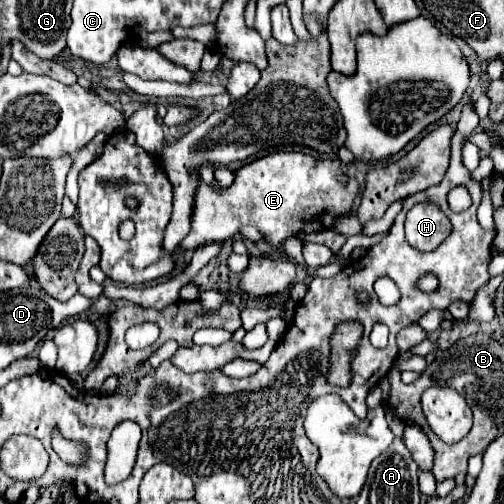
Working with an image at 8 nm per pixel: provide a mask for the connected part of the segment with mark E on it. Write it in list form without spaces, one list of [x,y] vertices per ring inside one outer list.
[[[285,151],[285,153],[267,155],[249,165],[243,165],[241,169],[235,171],[235,183],[227,189],[217,191],[201,181],[199,193],[195,193],[195,213],[191,213],[191,233],[181,241],[181,245],[193,251],[203,241],[225,241],[229,237],[239,235],[241,225],[255,225],[269,239],[269,245],[263,245],[263,243],[257,245],[259,251],[267,253],[267,255],[277,251],[281,255],[281,241],[305,231],[307,221],[317,219],[323,211],[331,213],[333,219],[337,219],[345,213],[351,213],[353,201],[359,195],[359,185],[355,179],[349,179],[347,185],[339,183],[337,181],[339,173],[343,173],[343,171],[341,171],[341,163],[337,159],[315,159],[305,153],[295,153],[295,151],[287,153]]]

